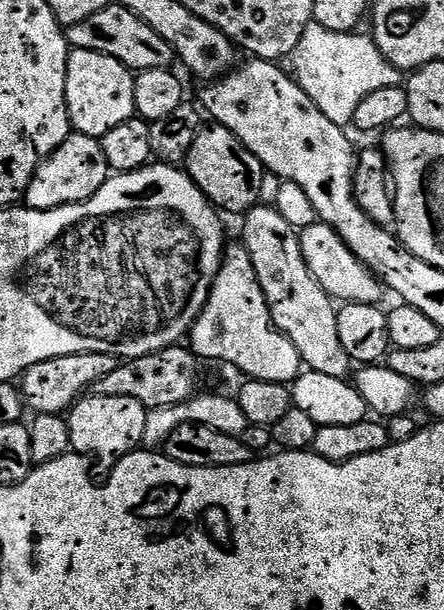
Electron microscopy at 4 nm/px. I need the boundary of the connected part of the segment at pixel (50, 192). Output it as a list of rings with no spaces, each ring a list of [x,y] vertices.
[[[71,133],[66,142],[41,161],[27,188],[24,202],[32,209],[56,209],[60,205],[77,204],[92,197],[108,181],[112,171],[97,137]]]

